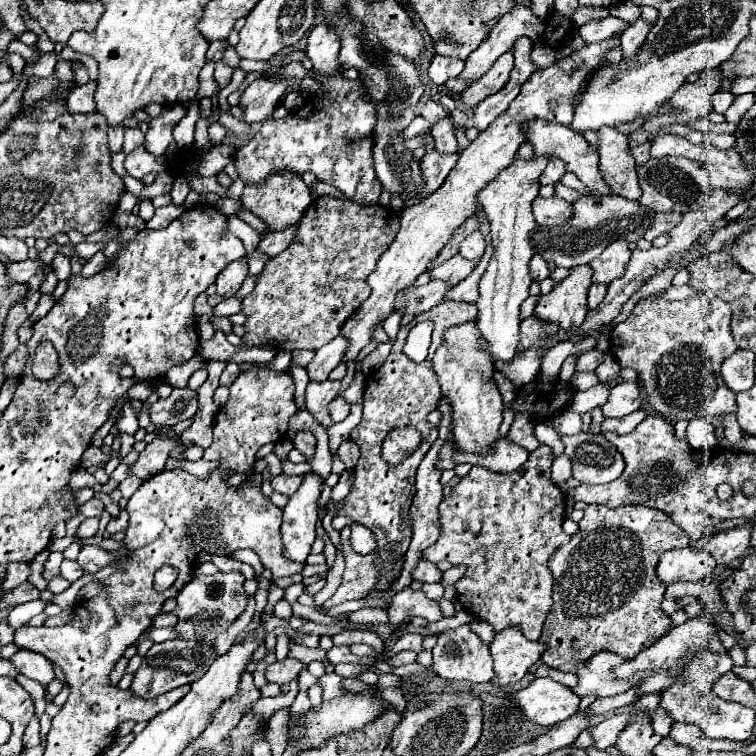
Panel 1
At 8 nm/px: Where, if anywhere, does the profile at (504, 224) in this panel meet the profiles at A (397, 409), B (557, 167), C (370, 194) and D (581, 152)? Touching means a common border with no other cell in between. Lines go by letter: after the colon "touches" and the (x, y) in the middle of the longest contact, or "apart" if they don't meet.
A: touches (477, 310)
B: touches (541, 173)
C: apart
D: touches (542, 155)

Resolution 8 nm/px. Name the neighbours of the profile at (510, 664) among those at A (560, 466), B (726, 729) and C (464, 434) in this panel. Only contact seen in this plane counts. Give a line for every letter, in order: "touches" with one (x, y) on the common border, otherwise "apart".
A: apart
B: apart
C: apart

